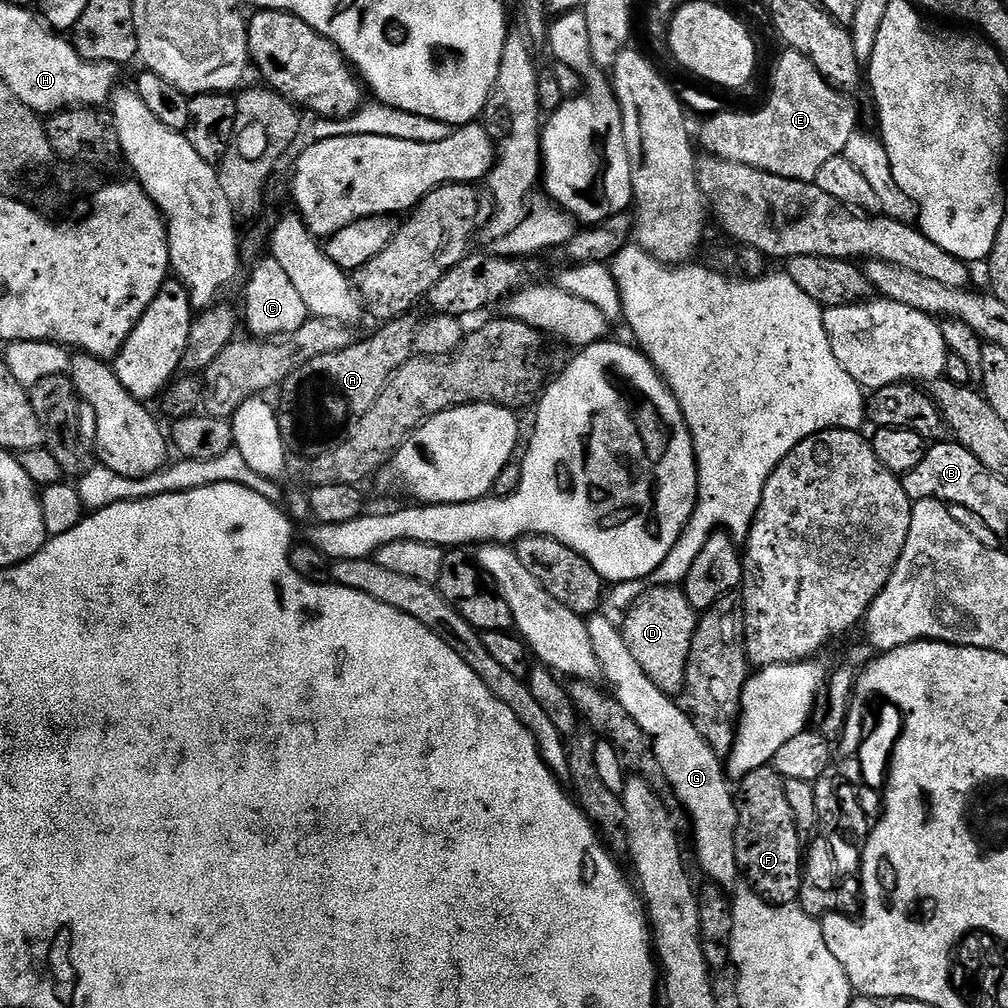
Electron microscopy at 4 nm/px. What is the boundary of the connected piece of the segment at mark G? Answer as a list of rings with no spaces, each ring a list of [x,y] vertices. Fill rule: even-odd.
[[[593,614],[587,617],[590,644],[600,663],[603,679],[609,680],[610,691],[618,702],[632,715],[634,722],[650,737],[651,755],[656,755],[656,764],[668,779],[674,795],[692,819],[692,840],[696,843],[696,860],[711,883],[728,890],[737,885],[742,873],[736,860],[736,831],[740,825],[738,796],[730,783],[730,777],[721,757],[698,734],[691,715],[676,705],[673,697],[666,695],[638,666],[630,646],[626,646],[623,631],[608,616]]]

